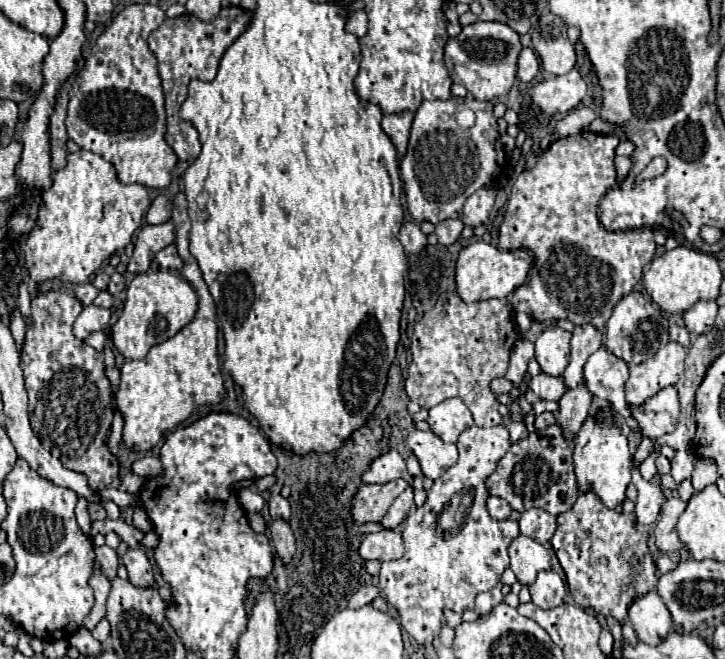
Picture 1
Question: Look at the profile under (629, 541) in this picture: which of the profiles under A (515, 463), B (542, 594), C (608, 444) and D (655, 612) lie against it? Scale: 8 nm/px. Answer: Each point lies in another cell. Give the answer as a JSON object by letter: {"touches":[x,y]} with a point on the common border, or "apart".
{"A":{"touches":[570,507]},"B":{"touches":[567,588]},"C":{"touches":[600,499]},"D":{"touches":[635,600]}}

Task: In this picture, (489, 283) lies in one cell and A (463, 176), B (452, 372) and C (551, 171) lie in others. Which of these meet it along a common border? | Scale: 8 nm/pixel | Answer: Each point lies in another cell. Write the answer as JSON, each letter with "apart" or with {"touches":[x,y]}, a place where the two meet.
{"A":"apart","B":{"touches":[478,300]},"C":{"touches":[529,268]}}

